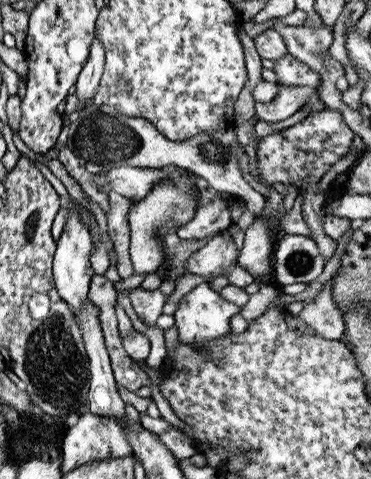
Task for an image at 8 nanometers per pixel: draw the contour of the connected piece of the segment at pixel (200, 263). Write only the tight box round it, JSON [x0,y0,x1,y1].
[186,230,240,282]

